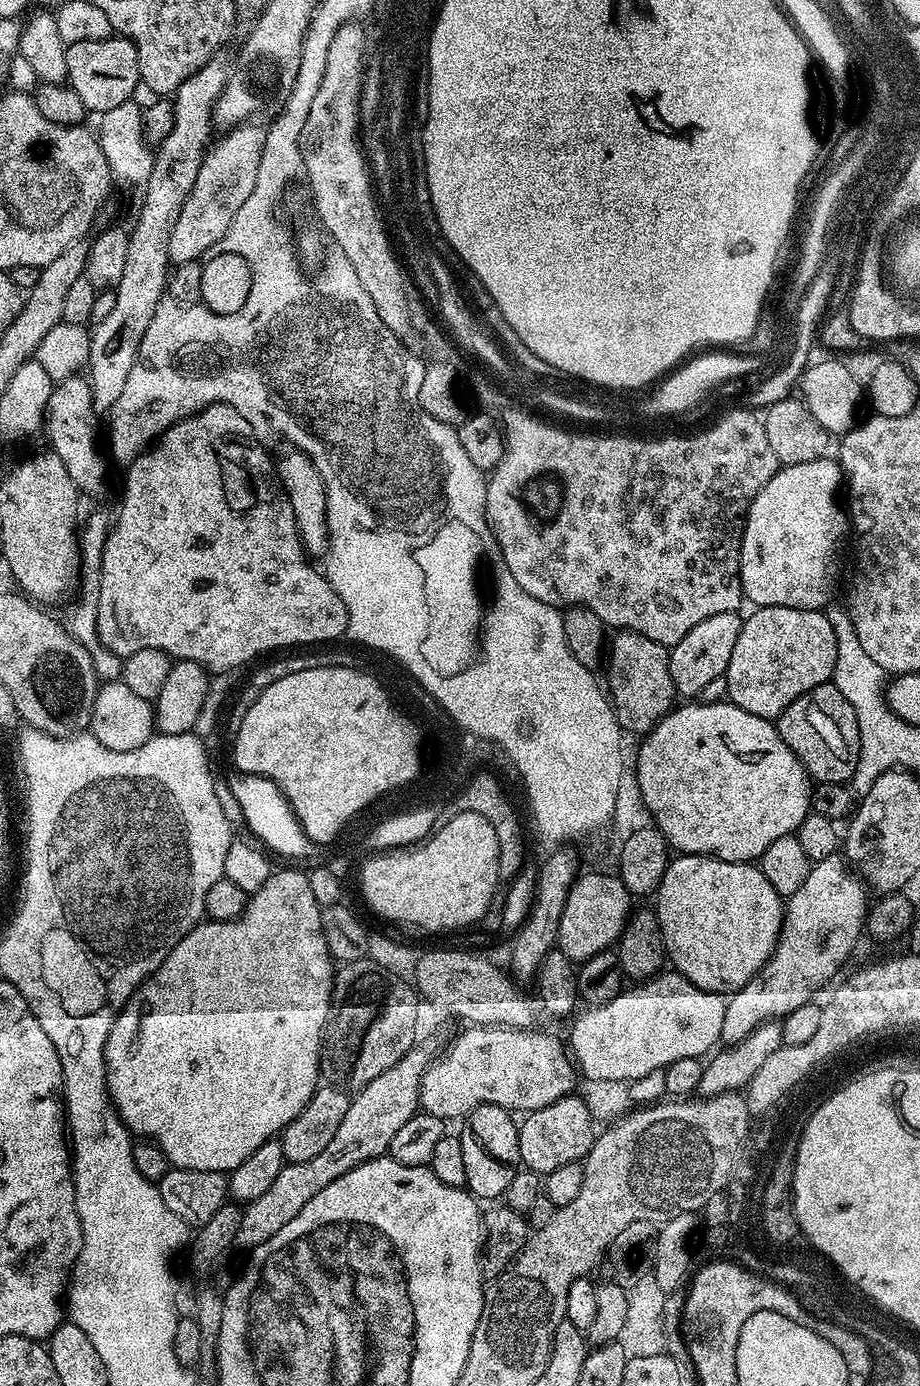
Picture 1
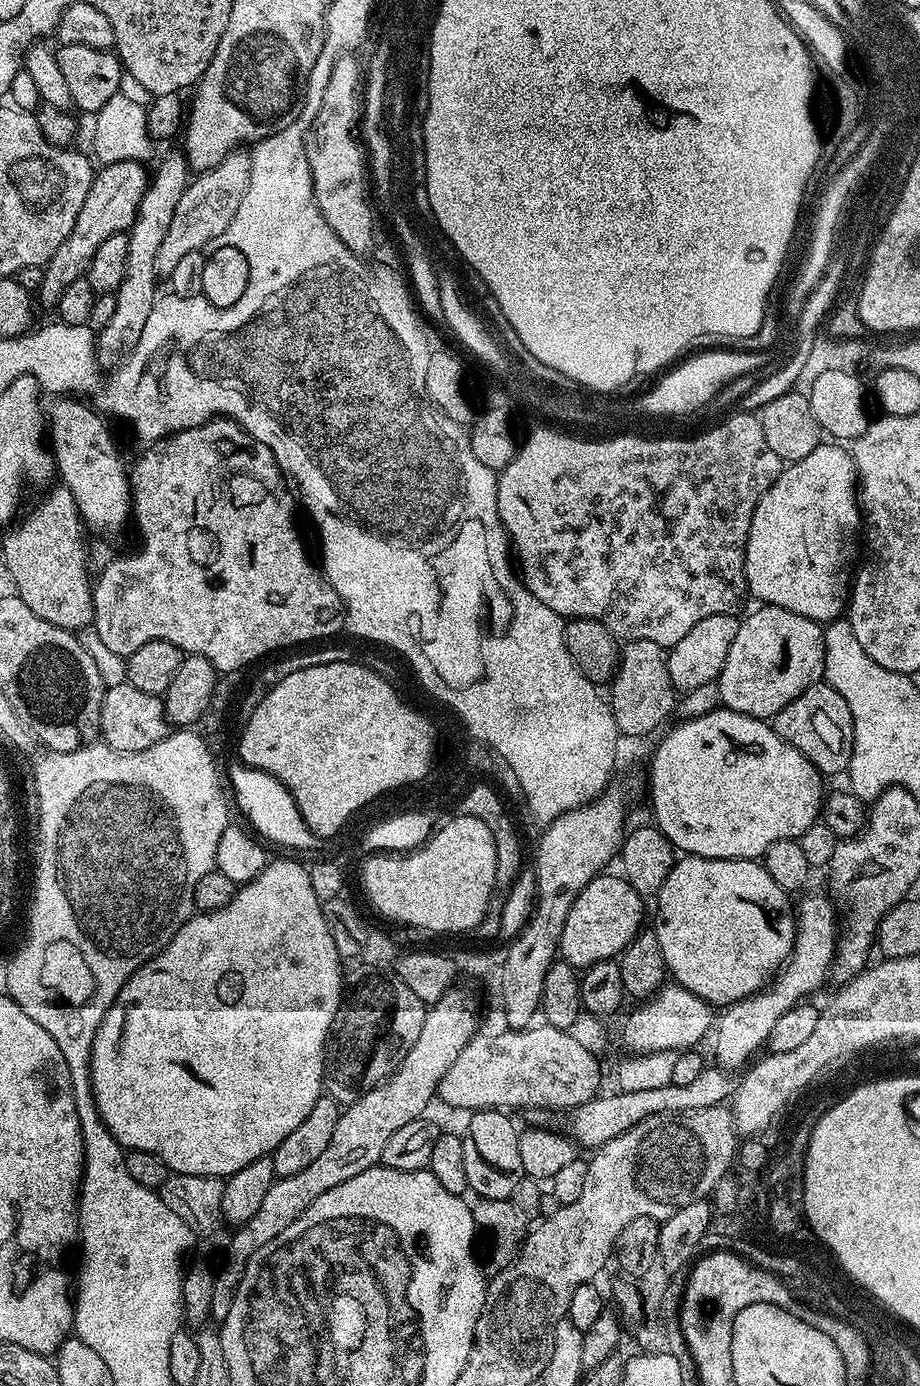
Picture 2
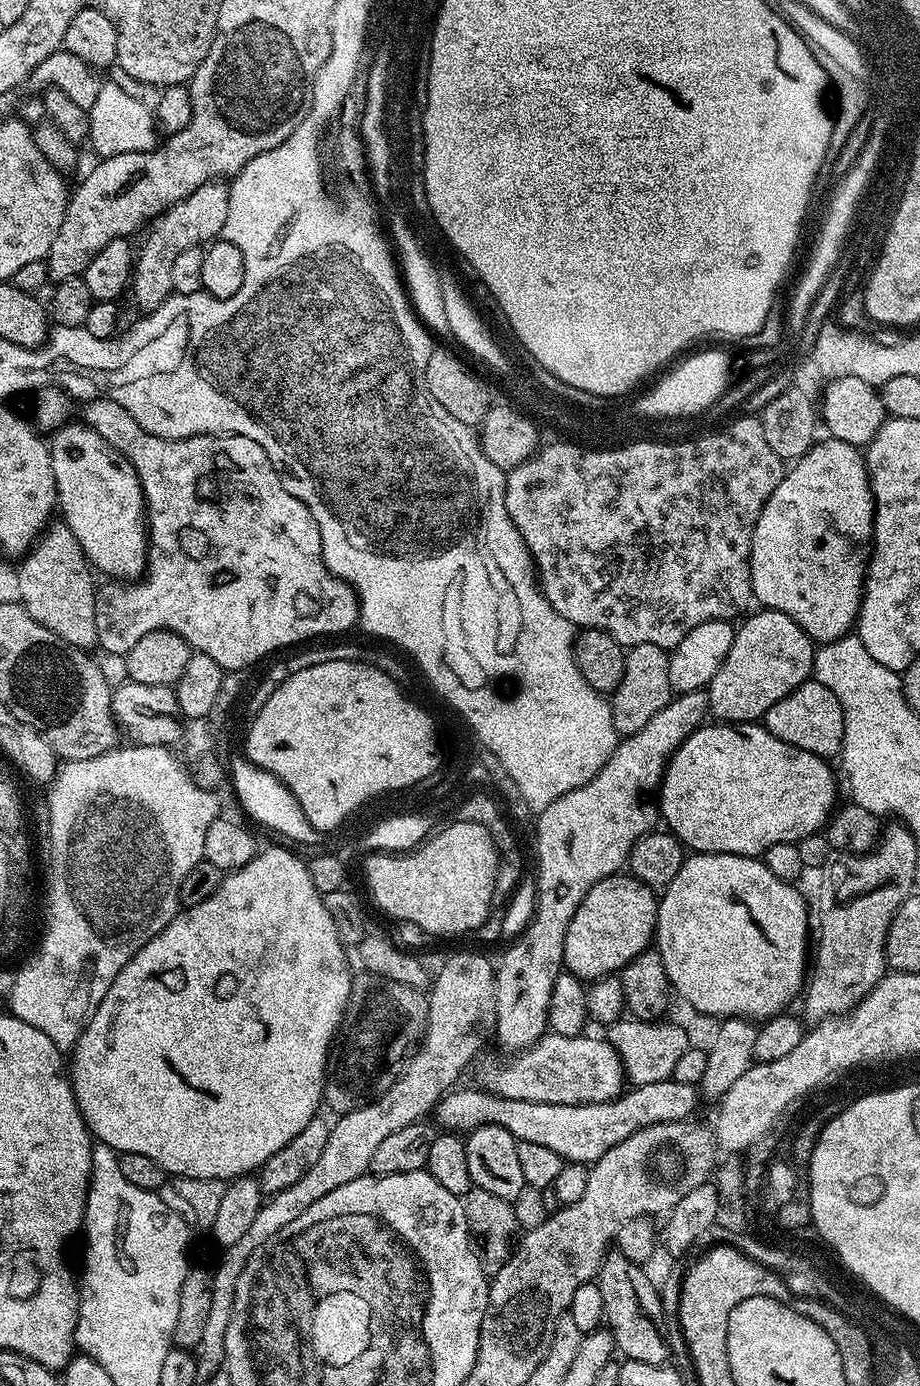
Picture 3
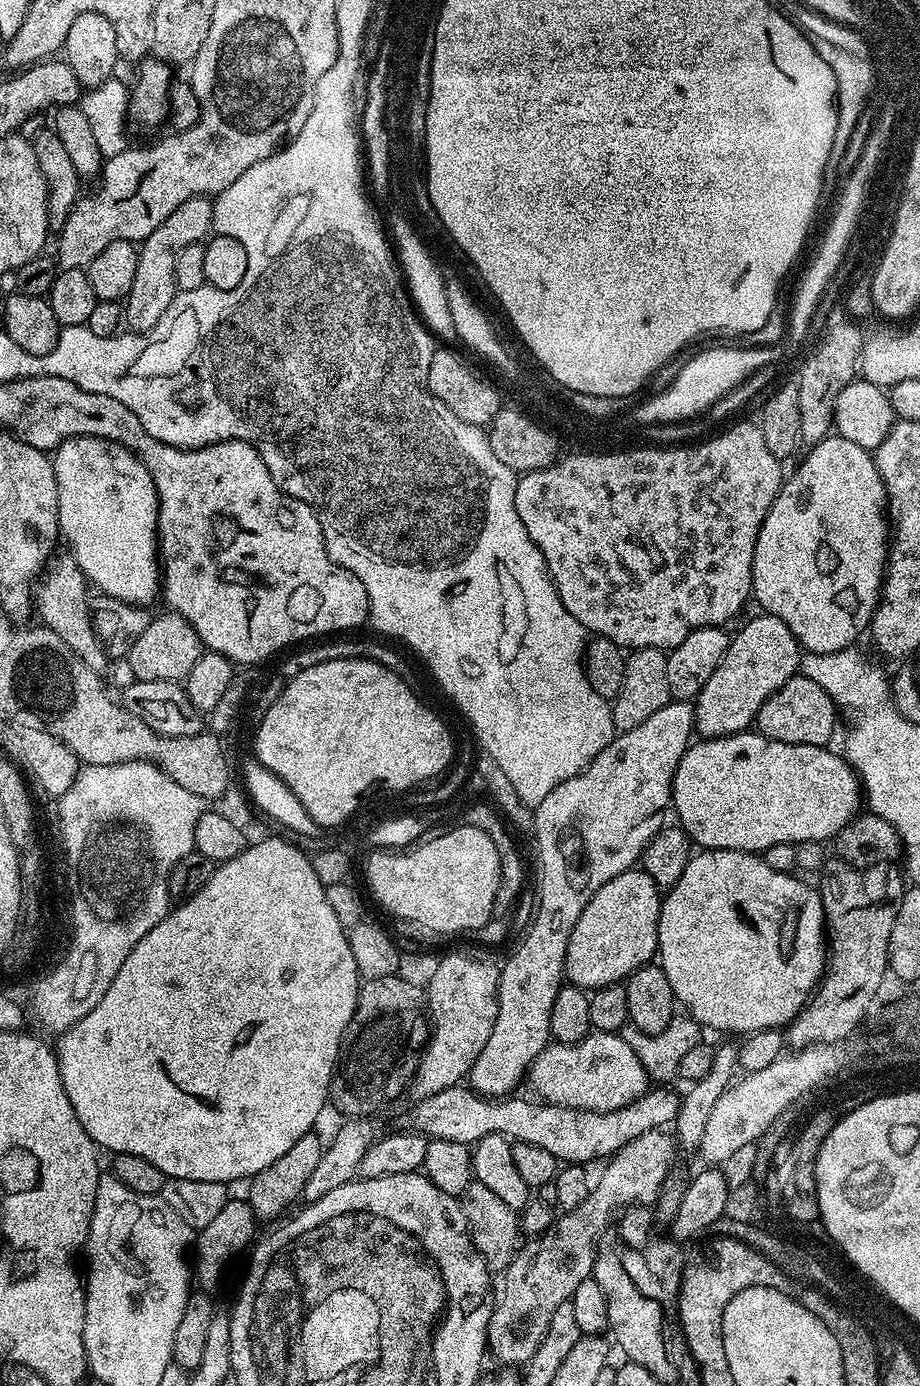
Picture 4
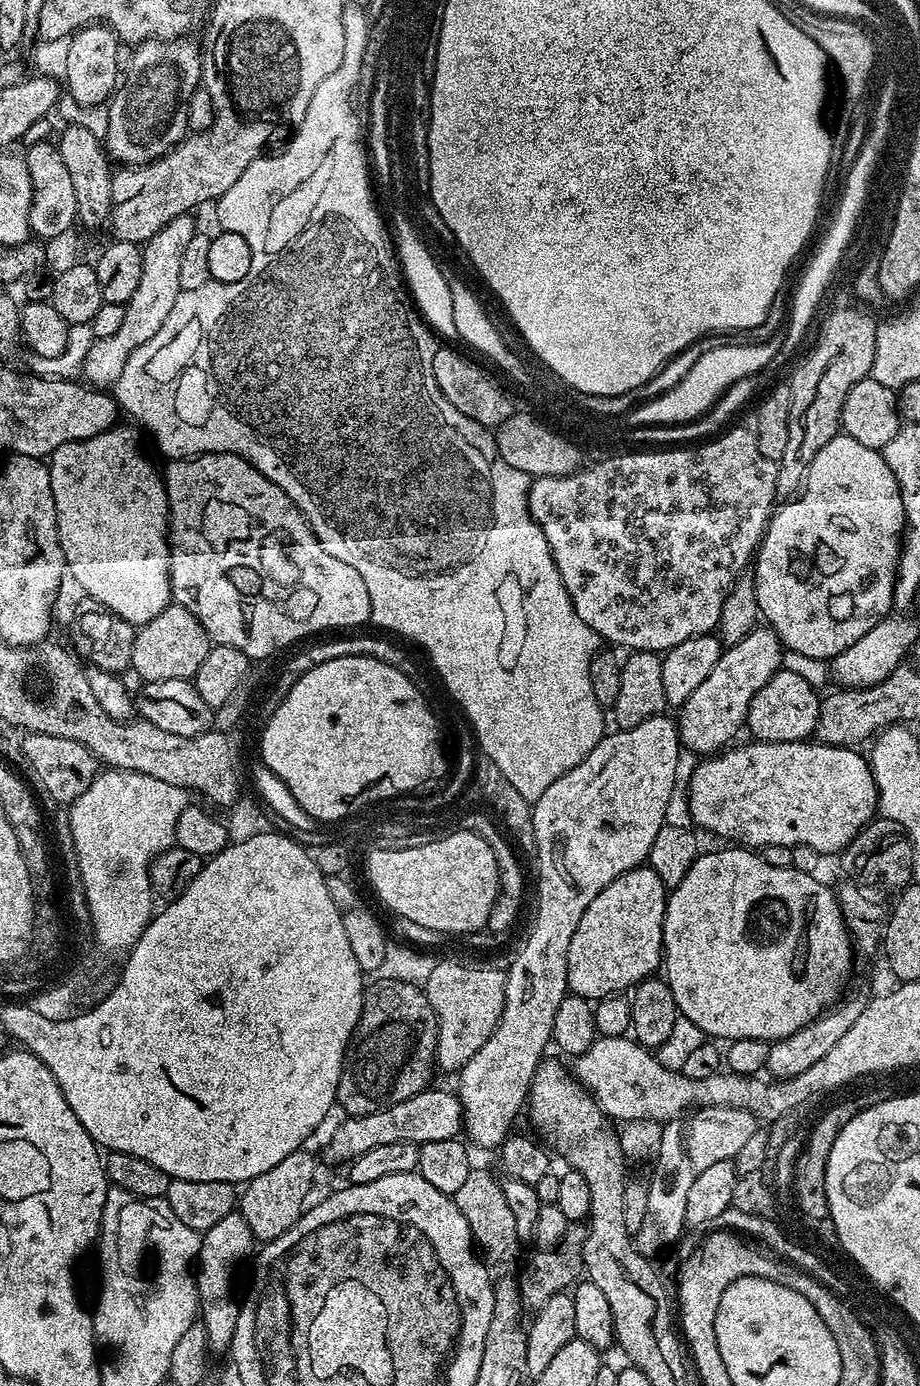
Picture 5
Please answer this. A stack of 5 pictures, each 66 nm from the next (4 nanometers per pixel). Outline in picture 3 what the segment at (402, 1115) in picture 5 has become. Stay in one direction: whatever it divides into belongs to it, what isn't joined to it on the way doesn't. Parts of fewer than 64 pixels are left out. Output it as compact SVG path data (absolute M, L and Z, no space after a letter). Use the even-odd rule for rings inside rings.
M674 1079L629 1087L613 1100L606 1102L574 1106L502 1098L471 1087L460 1086L440 1097L434 1116L448 1127L445 1129L459 1130L467 1134L483 1124L502 1126L502 1130L510 1130L510 1134L514 1134L517 1142L534 1142L534 1146L546 1146L546 1150L554 1150L554 1154L558 1154L567 1163L589 1166L602 1158L606 1150L614 1150L618 1142L626 1142L630 1134L638 1134L638 1130L646 1126L689 1119L695 1113L692 1111L696 1108L696 1100L698 1101L697 1085Z

